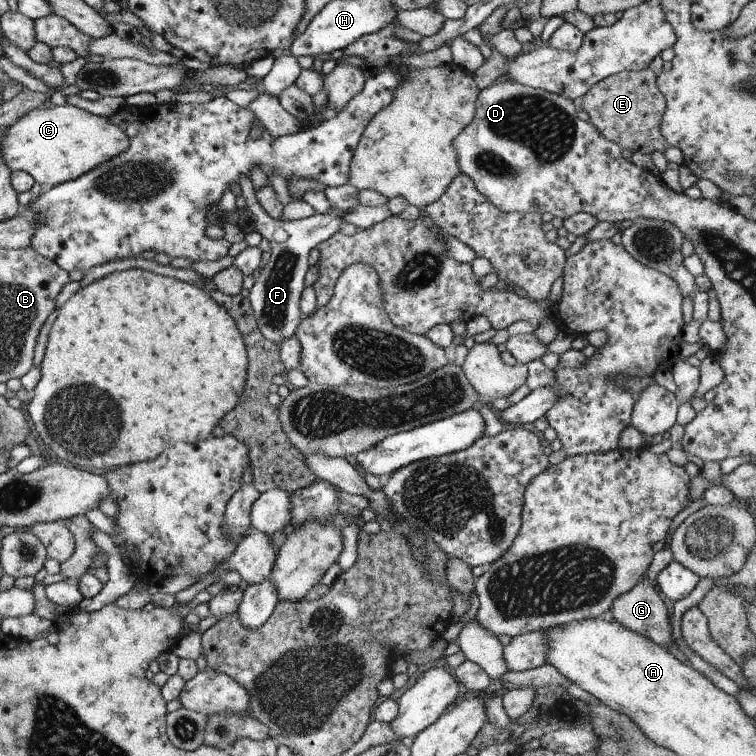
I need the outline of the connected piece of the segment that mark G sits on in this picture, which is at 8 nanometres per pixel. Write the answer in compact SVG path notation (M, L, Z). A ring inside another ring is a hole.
M701 498L693 499L683 510L678 512L671 521L669 526L669 532L667 533L666 540L663 542L665 548L655 552L647 571L641 576L639 583L629 592L620 595L612 604L609 612L611 618L629 628L632 632L636 634L641 634L645 639L651 640L655 645L667 647L669 643L673 640L671 638L671 626L669 624L670 619L667 617L667 610L663 600L659 598L659 594L655 592L654 581L656 584L657 576L659 572L663 571L672 562L671 549L669 548L668 541L671 540L671 534L673 530L687 518L687 516L694 514L703 506Z

